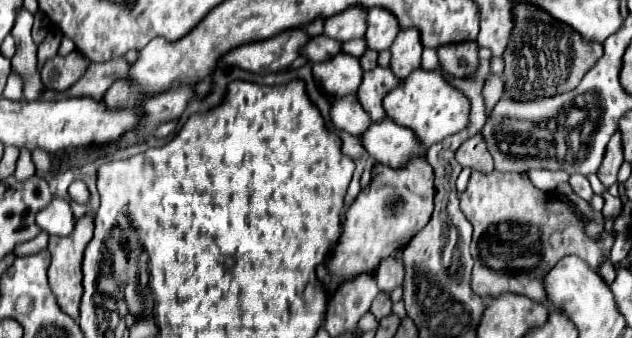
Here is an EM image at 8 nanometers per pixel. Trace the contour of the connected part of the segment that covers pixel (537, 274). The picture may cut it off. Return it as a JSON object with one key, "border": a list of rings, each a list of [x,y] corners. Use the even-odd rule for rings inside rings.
{"border":[[[474,170],[466,192],[460,196],[460,210],[474,226],[470,244],[474,258],[472,290],[482,298],[496,298],[498,294],[510,292],[544,302],[542,276],[562,256],[576,254],[596,270],[614,244],[614,238],[606,232],[600,240],[588,238],[582,222],[554,192],[538,190],[518,172],[498,174],[498,170],[494,170],[482,174]]]}

